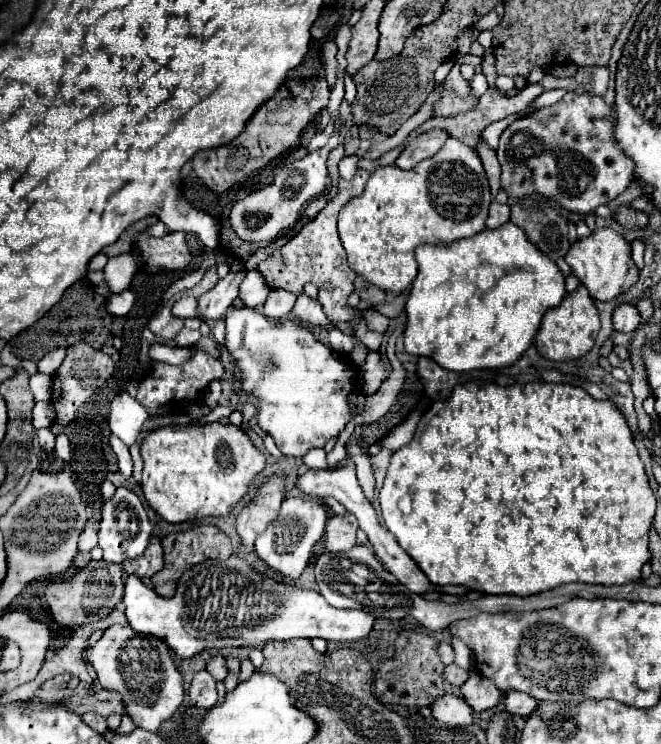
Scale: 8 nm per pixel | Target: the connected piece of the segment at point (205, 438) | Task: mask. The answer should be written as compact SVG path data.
M232 424L162 426L150 430L142 442L142 492L148 506L170 524L208 516L228 516L246 496L248 486L266 468L266 456Z

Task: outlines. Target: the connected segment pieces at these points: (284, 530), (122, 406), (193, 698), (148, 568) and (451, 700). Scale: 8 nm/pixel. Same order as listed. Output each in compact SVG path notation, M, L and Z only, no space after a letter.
M286 496L280 504L276 520L270 522L268 528L256 538L256 552L268 566L278 570L286 578L298 578L308 566L316 542L322 540L326 522L328 522L328 512L320 502L300 496Z
M122 392L112 400L110 406L110 430L116 434L126 446L132 446L140 434L140 426L148 418L146 410L142 410L142 404L136 402L130 394Z
M206 670L196 672L192 678L192 684L188 688L188 698L190 698L190 706L210 710L214 706L214 702L218 700L216 680Z
M158 536L150 538L150 546L146 548L146 554L142 558L136 558L134 562L124 562L122 570L126 576L136 574L140 578L152 578L156 572L160 572L164 566L164 552Z
M446 694L446 698L438 698L438 702L434 702L432 714L436 720L444 722L450 728L462 728L474 724L472 708L454 694Z

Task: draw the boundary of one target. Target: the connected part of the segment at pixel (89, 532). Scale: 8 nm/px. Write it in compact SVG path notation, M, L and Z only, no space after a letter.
M86 528L86 530L82 532L82 538L80 538L80 542L78 542L80 550L82 550L82 552L90 552L90 550L92 550L96 544L98 544L96 530L92 530L92 528Z

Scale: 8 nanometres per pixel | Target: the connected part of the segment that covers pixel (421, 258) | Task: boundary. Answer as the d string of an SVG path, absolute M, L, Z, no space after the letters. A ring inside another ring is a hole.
M508 222L502 230L482 230L474 238L462 238L450 246L418 246L418 276L408 296L408 314L404 330L404 348L412 356L428 356L436 364L454 372L472 372L482 368L508 368L532 346L546 310L556 308L566 290L564 276L550 258L538 254L526 242L522 230Z

